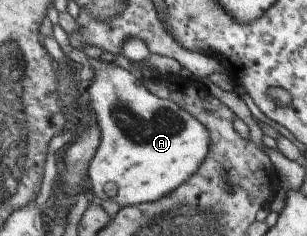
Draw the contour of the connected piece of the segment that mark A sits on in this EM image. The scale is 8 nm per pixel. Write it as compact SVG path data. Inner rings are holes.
M87 56L87 61L93 76L86 90L99 129L99 142L87 168L89 194L95 201L111 200L125 207L155 202L179 188L207 156L205 126L173 101L145 90L139 73L112 65L106 56Z

